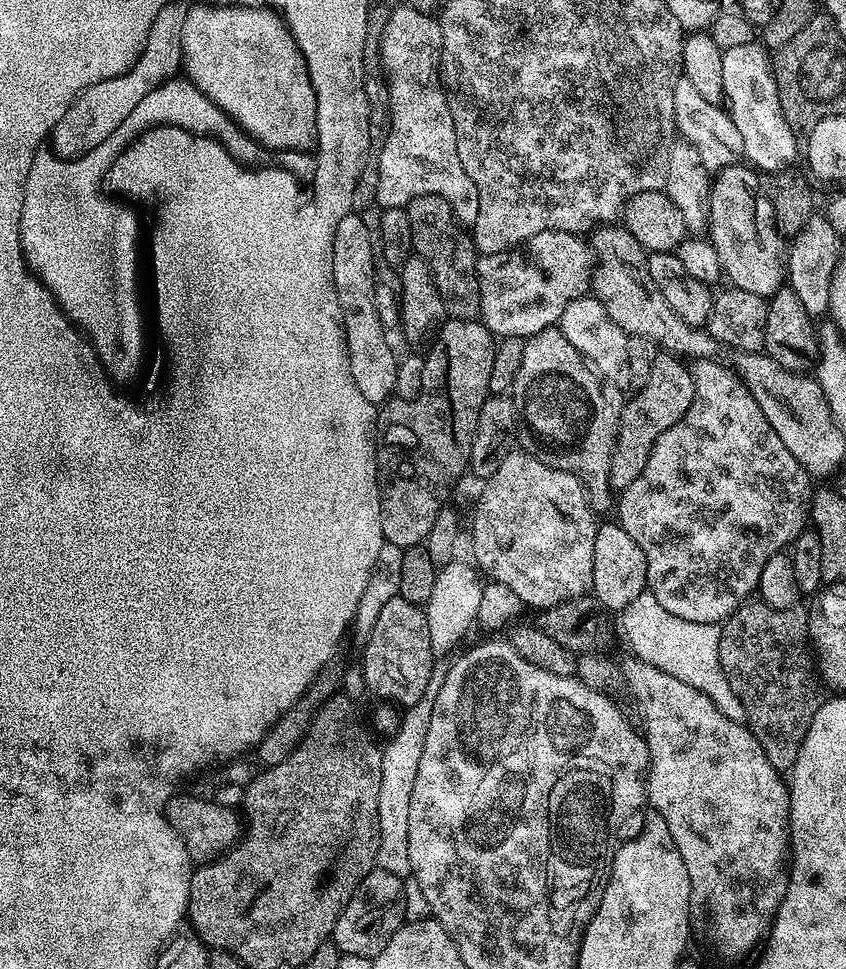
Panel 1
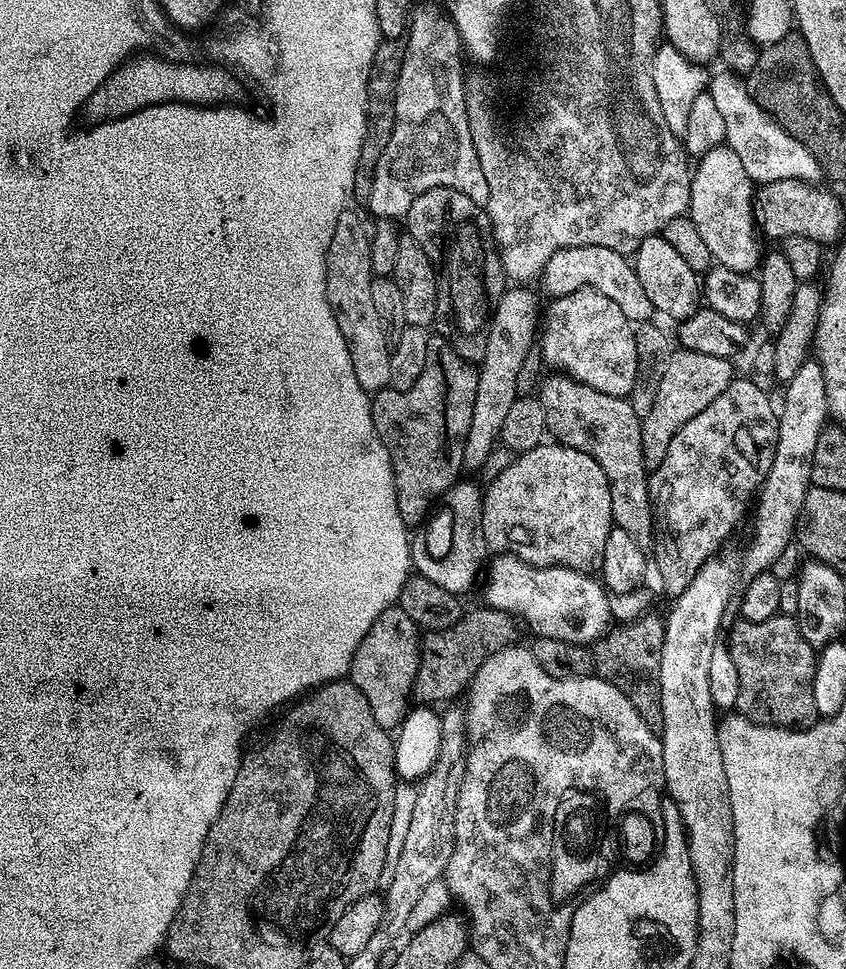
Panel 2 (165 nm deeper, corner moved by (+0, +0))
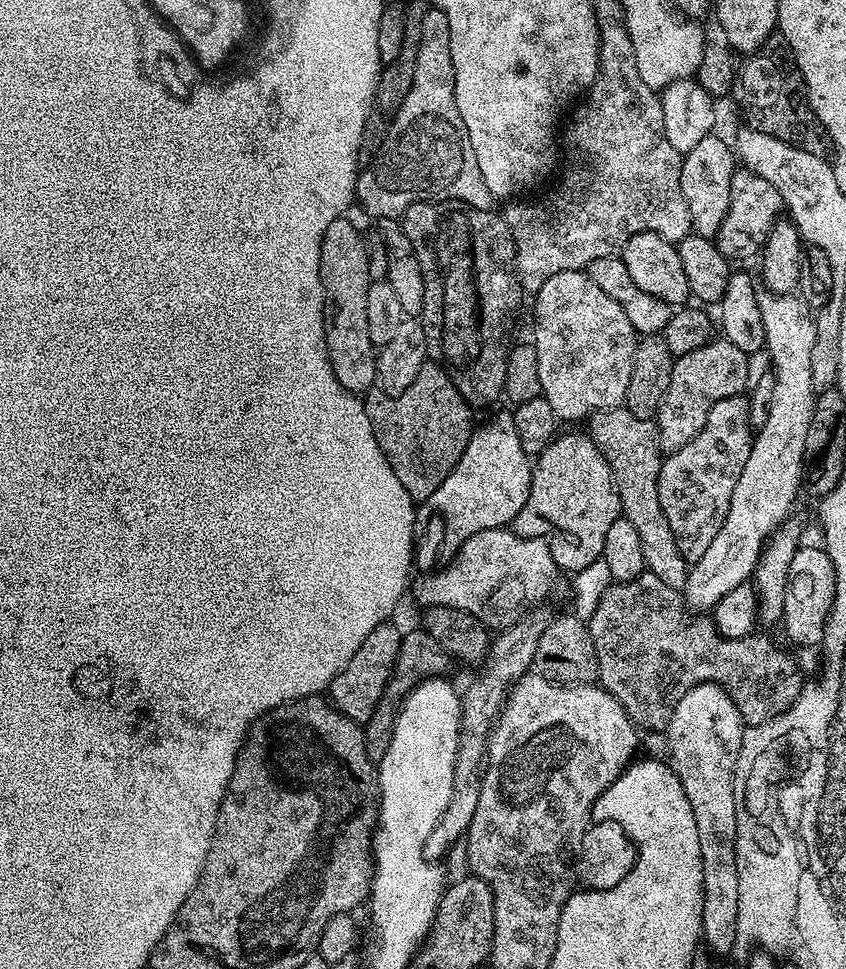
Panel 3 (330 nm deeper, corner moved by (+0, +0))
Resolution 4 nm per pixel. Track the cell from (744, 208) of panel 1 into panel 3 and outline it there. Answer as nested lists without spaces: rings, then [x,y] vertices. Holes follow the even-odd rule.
[[[719,134],[702,138],[694,150],[683,153],[682,162],[682,194],[686,198],[686,206],[690,210],[692,232],[709,238],[715,237],[723,219],[726,218],[727,207],[730,206],[731,179],[738,169],[738,160],[734,148]]]

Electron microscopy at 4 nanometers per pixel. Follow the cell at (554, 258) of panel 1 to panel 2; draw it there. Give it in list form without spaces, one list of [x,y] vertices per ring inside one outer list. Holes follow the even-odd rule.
[[[574,246],[558,250],[558,254],[546,262],[543,280],[549,297],[565,296],[579,288],[593,288],[598,290],[598,294],[606,294],[606,298],[611,298],[628,320],[648,322],[653,319],[652,303],[650,298],[646,298],[646,290],[642,290],[642,282],[638,282],[633,261],[620,252],[606,250],[606,246]]]

